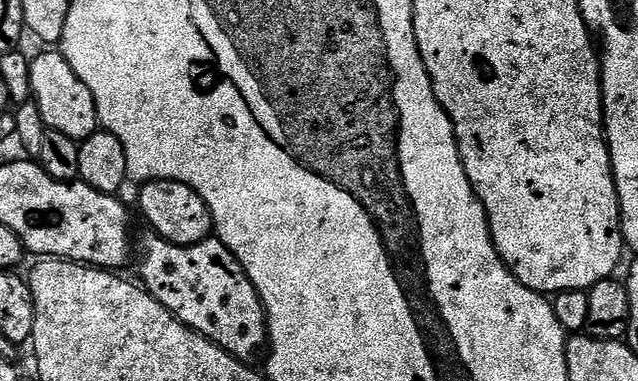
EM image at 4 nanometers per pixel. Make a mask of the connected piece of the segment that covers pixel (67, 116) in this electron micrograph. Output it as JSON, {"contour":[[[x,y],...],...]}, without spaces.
{"contour":[[[55,48],[44,50],[47,50],[44,54],[31,58],[31,93],[41,112],[41,120],[48,130],[61,132],[61,136],[69,136],[73,141],[82,144],[100,129],[93,92],[89,92],[77,72],[73,72],[69,60],[65,60],[62,52]]]}

